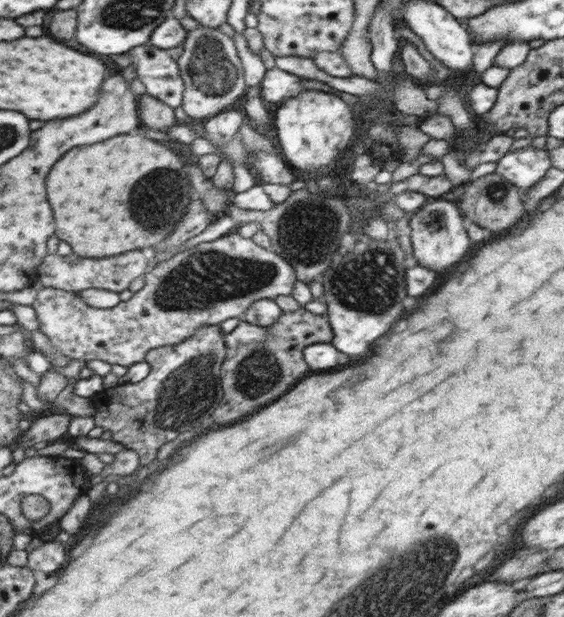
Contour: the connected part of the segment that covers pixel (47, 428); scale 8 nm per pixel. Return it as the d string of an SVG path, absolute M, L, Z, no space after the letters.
M62 414L50 415L45 420L36 420L22 433L17 447L23 447L25 450L31 447L34 442L42 443L42 441L52 441L52 439L66 439L70 419L72 416Z

